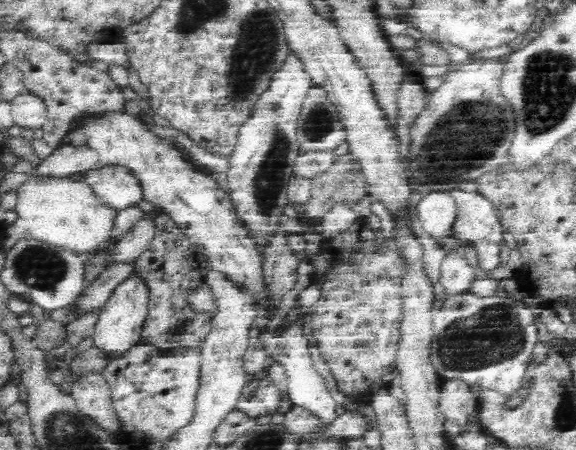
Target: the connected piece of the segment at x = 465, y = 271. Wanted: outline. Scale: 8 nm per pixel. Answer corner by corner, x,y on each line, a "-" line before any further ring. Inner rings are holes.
462,248
452,251
447,249
447,252
449,254
442,261
439,283
444,286
448,299
448,297
454,297
454,295
468,293
472,281
476,279
477,269
469,266

